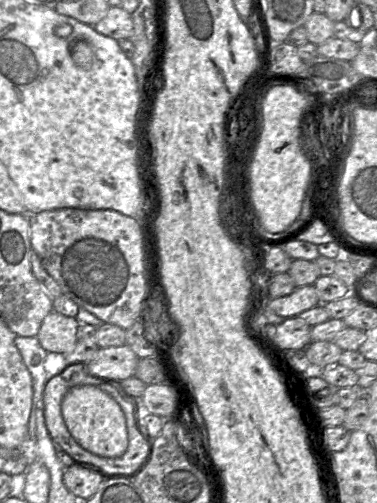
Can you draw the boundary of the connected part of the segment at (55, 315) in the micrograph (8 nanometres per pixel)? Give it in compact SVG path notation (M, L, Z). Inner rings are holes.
M52 310L43 319L36 336L47 352L67 353L75 345L79 326L76 317Z

